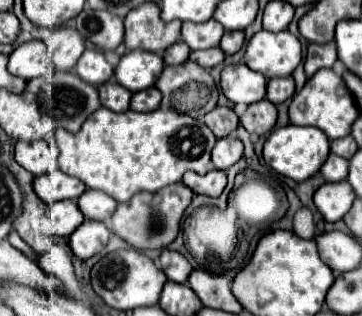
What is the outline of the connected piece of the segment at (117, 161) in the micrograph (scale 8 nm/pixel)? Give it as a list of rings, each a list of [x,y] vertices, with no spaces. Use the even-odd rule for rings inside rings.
[[[100,107],[84,121],[78,133],[56,129],[56,141],[60,149],[60,169],[72,177],[78,177],[90,189],[108,193],[116,201],[128,201],[138,191],[156,193],[158,189],[170,183],[178,183],[186,171],[196,171],[204,175],[210,169],[214,169],[210,161],[210,151],[216,143],[214,133],[206,129],[204,121],[198,121],[198,119],[192,119],[192,117],[174,113],[174,111],[156,109],[152,113],[136,113],[136,111],[114,113],[106,107]]]

